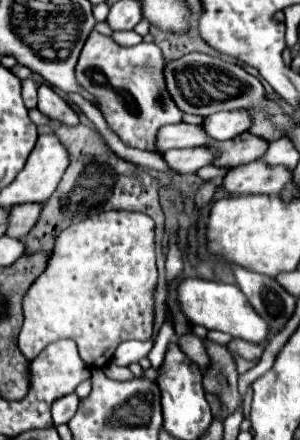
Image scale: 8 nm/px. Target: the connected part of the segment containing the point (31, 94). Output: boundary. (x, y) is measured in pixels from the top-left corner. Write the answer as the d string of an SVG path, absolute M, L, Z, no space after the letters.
M28 78L22 82L22 94L24 94L24 102L26 102L26 108L34 108L36 102L38 102L38 84Z

